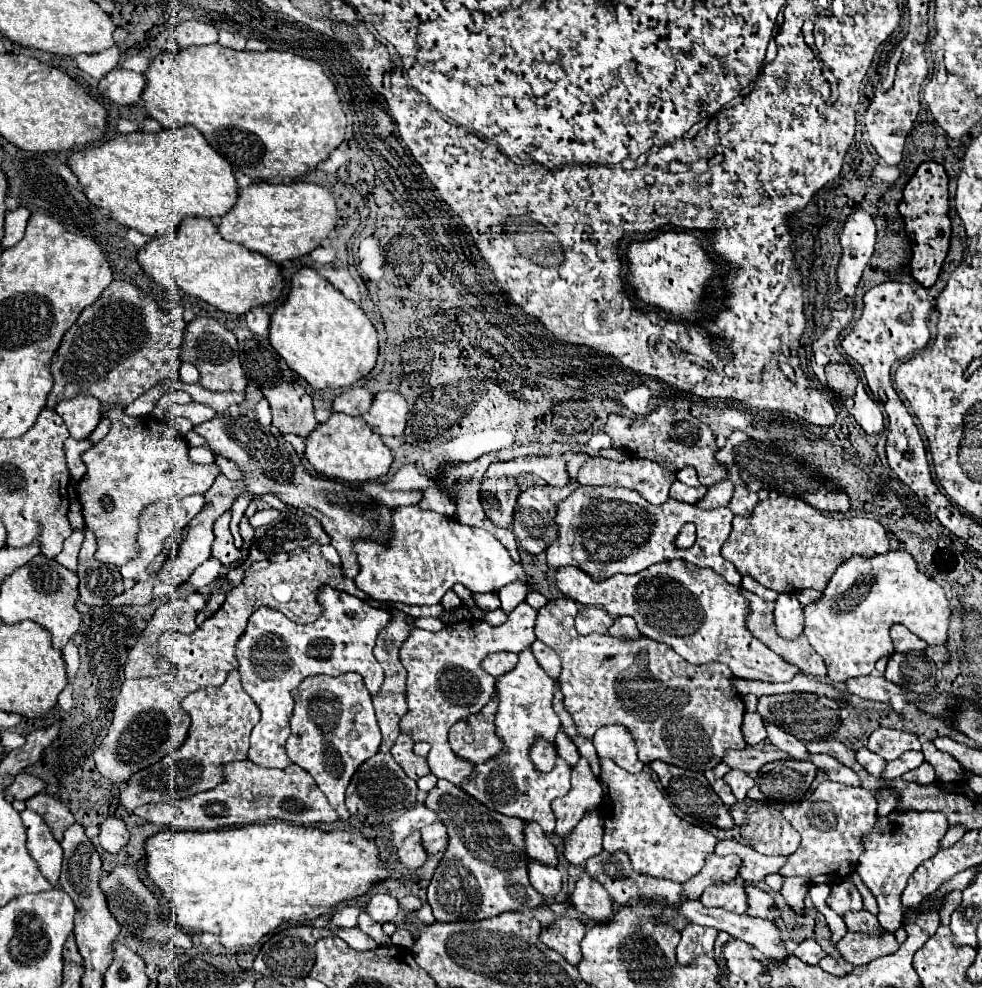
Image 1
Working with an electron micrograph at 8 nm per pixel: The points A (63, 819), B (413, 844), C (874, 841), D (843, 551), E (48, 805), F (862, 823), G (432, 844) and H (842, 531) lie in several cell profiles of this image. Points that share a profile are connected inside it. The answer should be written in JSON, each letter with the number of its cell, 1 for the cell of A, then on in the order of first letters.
{"A":1,"B":2,"C":3,"D":4,"E":1,"F":5,"G":6,"H":4}

